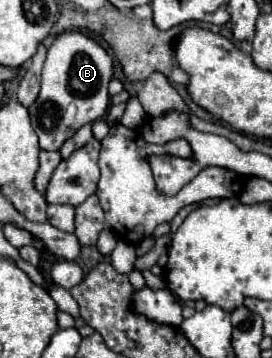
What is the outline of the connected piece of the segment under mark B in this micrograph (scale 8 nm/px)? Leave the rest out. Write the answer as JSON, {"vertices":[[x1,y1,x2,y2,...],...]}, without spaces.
{"vertices":[[67,31,55,37,43,65,41,93,29,107,31,125,39,137,39,147,59,151,59,147,75,135,75,131,103,117,109,107,107,85,113,77,113,61,109,53,91,37,79,31]]}

